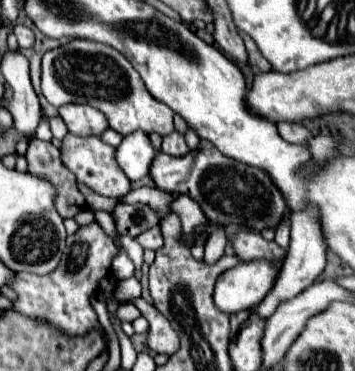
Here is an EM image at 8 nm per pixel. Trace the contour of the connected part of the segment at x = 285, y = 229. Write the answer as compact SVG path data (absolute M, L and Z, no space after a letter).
M286 217L286 219L284 219L284 225L276 231L276 239L274 239L274 241L276 241L282 249L286 249L288 241L290 241L288 235L290 235L290 221L288 221L288 217Z

